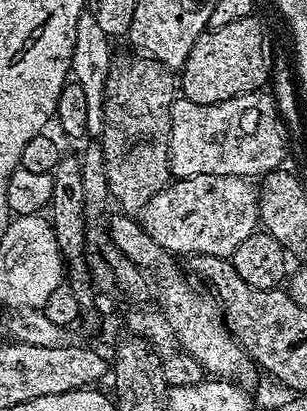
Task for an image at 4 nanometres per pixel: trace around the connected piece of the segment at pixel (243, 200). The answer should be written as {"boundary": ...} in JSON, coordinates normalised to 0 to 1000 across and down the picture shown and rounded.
{"boundary":[[[629,428],[573,436],[498,477],[459,513],[459,547],[524,599],[567,623],[707,623],[749,630],[752,618],[814,569],[834,562],[844,538],[844,482],[834,455],[801,433],[772,428]]]}

